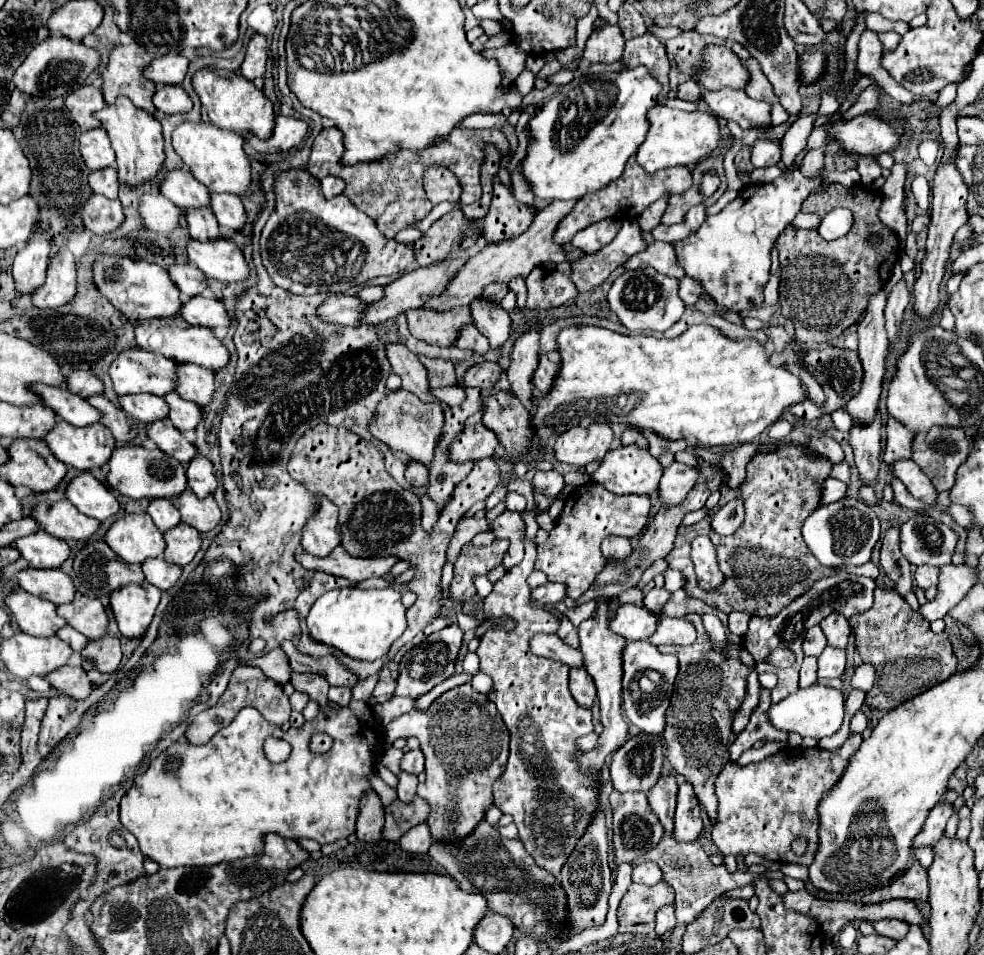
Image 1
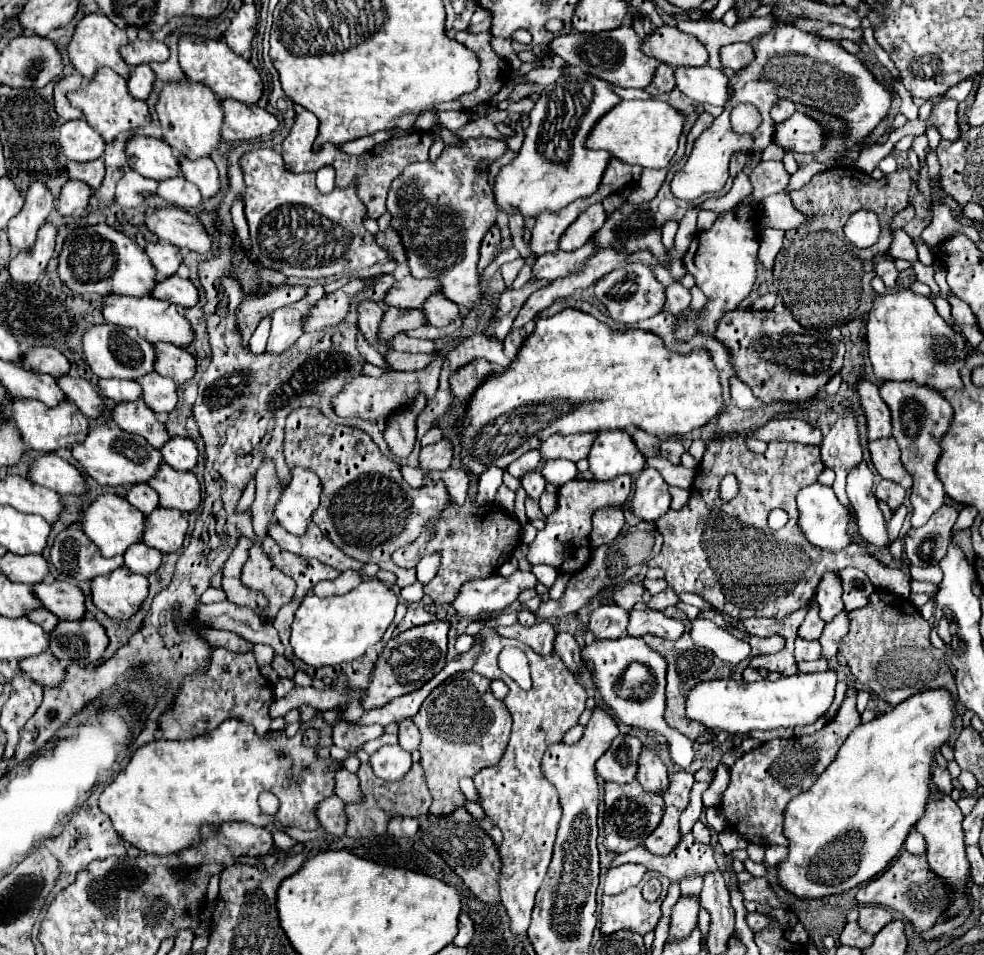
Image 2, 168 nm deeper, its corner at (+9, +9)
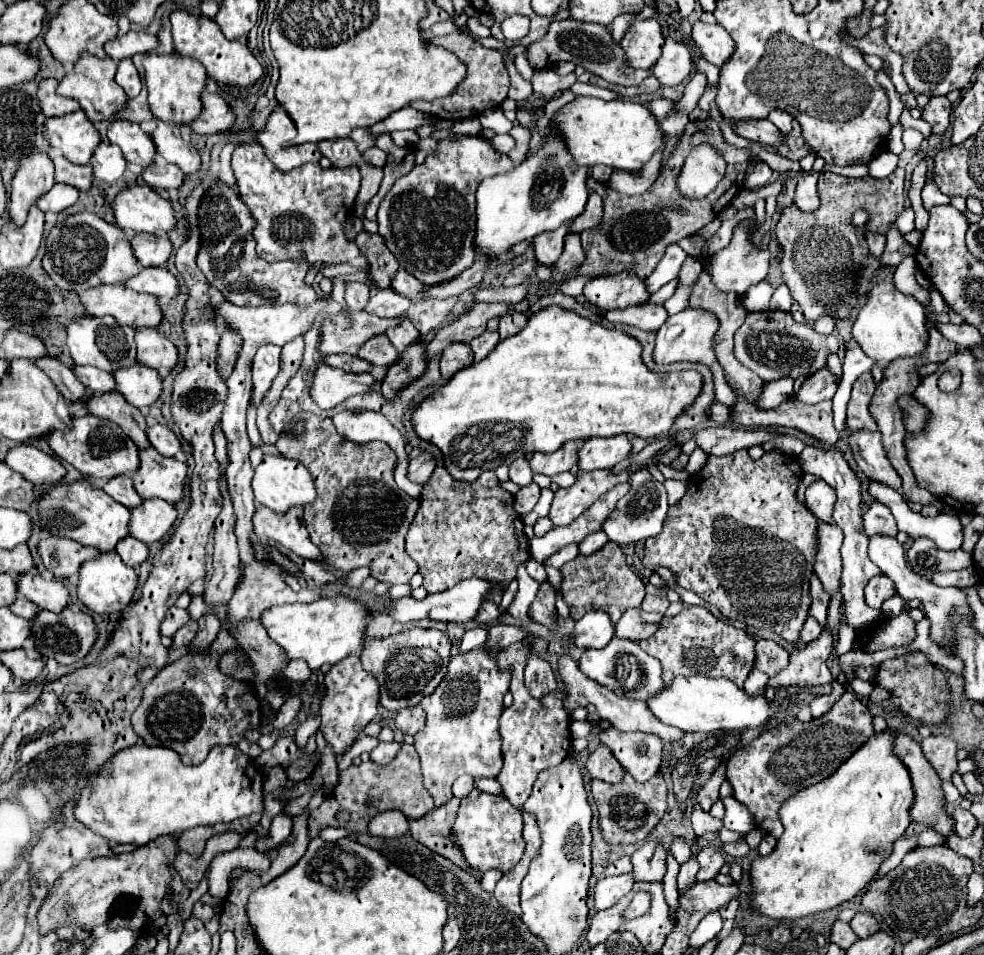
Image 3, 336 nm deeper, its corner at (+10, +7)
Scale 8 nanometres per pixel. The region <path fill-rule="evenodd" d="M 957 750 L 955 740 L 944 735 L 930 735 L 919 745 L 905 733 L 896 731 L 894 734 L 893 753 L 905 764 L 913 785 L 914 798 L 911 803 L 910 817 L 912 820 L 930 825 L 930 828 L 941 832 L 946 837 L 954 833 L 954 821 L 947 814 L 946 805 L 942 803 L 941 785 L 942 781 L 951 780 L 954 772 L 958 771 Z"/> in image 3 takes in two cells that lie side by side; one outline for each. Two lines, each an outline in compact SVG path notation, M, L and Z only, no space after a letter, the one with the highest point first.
M896 731L894 734L893 753L905 764L905 768L909 771L910 782L913 785L914 798L910 810L912 820L924 822L930 825L930 828L941 832L946 837L952 836L954 833L954 821L947 814L946 805L942 803L942 780L931 765L931 762L924 756L921 746L911 736Z
M930 735L921 742L921 751L931 762L942 781L951 780L951 776L958 771L958 746L952 738L944 735Z

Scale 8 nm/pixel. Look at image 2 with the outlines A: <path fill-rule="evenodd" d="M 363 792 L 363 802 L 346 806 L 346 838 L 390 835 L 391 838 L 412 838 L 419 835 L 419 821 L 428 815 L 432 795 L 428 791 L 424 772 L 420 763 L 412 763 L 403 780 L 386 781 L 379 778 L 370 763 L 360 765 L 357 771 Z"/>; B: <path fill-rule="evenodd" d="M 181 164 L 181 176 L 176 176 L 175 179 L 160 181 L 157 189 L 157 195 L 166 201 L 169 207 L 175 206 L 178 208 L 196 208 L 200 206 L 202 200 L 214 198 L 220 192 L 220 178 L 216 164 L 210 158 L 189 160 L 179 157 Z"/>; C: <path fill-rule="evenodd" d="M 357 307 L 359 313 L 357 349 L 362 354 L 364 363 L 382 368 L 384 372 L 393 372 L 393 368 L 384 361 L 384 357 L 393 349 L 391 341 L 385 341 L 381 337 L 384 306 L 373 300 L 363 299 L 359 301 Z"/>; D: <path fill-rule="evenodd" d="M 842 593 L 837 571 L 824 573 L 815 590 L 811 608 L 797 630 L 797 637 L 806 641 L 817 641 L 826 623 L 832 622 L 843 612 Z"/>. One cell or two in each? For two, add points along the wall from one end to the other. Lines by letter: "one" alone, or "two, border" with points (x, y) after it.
A: two, border (419, 820), (416, 817), (396, 815), (386, 826), (387, 834)
B: two, border (181, 174), (197, 189), (203, 198)
C: two, border (359, 332), (370, 344), (383, 357)
D: two, border (815, 600), (818, 607), (818, 616), (825, 623)

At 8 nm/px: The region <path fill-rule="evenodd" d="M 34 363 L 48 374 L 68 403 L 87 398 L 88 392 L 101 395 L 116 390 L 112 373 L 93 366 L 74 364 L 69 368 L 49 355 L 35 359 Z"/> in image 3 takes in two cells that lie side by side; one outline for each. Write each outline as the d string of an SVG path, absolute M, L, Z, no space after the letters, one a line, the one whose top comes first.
M47 355L35 359L34 363L45 374L48 374L68 403L87 398L87 389L78 382L73 369L60 362L59 359Z
M74 364L72 369L78 382L81 382L89 394L101 395L116 390L112 373L93 366L80 366L79 364Z

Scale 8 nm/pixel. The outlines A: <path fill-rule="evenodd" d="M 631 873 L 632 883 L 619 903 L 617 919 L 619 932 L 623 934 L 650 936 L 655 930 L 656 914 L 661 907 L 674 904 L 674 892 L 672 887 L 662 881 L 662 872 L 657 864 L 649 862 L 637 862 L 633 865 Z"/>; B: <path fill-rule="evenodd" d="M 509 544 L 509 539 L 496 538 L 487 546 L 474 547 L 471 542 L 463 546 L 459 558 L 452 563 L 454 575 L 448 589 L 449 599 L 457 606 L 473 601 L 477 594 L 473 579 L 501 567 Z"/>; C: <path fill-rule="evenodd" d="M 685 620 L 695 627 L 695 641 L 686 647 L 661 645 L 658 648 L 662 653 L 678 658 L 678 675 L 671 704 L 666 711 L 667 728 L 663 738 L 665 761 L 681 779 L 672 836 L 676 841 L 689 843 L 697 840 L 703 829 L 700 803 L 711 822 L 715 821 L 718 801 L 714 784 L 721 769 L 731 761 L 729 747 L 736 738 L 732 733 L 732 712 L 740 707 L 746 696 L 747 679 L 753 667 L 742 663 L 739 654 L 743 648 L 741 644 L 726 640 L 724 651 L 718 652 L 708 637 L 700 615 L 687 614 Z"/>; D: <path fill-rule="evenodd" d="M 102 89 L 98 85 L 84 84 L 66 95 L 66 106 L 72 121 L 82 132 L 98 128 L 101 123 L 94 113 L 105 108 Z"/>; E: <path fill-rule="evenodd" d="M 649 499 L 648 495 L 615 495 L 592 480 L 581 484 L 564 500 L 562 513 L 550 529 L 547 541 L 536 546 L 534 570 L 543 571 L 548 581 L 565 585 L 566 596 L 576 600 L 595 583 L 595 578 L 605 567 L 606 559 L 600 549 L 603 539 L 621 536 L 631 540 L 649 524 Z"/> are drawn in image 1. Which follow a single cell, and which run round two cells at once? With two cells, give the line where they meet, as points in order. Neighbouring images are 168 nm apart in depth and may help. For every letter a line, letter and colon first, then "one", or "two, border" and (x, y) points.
A: two, border (661, 881), (652, 885), (632, 883)
B: one
C: two, border (681, 780), (685, 779), (692, 786), (699, 803)
D: one
E: one

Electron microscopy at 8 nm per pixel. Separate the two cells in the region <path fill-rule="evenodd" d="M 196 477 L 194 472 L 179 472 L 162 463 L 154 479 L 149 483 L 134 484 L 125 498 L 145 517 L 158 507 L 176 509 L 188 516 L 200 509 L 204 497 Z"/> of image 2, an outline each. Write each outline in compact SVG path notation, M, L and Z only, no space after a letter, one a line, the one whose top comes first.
M162 463L158 475L149 481L151 488L158 493L159 507L176 509L188 516L200 509L204 494L194 472L179 472Z
M149 483L134 484L128 489L125 498L145 517L150 516L150 513L159 507L158 493L150 487Z

